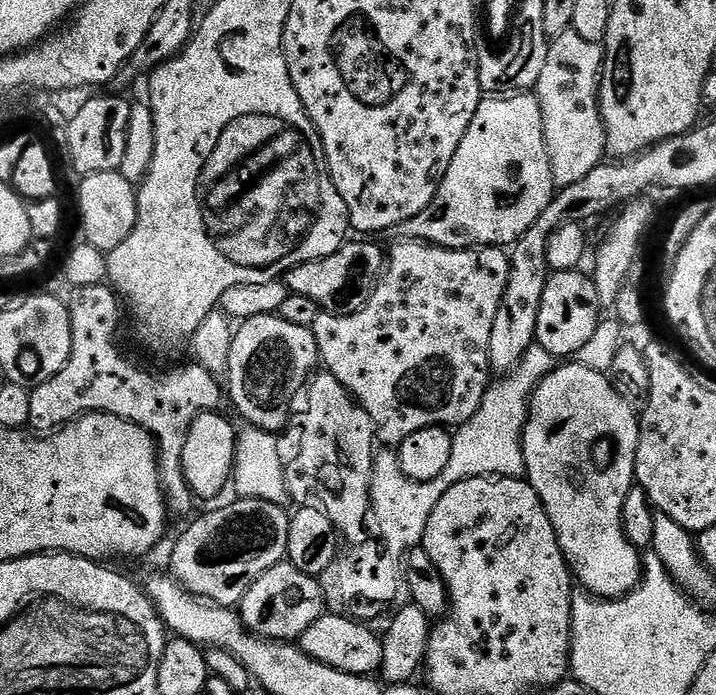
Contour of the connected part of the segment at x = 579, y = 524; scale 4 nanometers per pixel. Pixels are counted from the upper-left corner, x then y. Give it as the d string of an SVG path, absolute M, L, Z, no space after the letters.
M564 362L561 366L553 367L552 371L544 377L536 386L535 392L530 397L528 405L528 421L524 427L524 470L526 479L532 489L543 502L546 514L554 526L554 534L558 534L558 542L564 551L564 557L568 559L568 567L571 568L573 577L578 581L581 589L587 590L591 595L601 600L618 600L636 591L644 575L641 549L635 548L626 538L622 526L622 506L626 502L626 494L634 487L636 479L636 451L638 450L638 438L640 437L640 421L637 409L632 409L626 401L620 397L621 389L605 373L596 371L595 367L584 364L572 364L576 362Z

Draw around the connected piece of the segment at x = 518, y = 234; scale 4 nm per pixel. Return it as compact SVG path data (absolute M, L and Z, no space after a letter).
M525 94L514 98L484 98L481 99L478 106L478 114L474 114L474 122L470 122L470 130L466 130L466 138L462 138L462 146L458 146L458 154L454 154L454 162L450 162L450 170L446 170L446 174L442 178L440 189L436 197L432 199L432 204L426 206L426 210L422 214L418 214L413 220L408 220L402 226L402 232L405 232L403 234L405 237L419 240L426 244L434 244L437 248L511 246L522 238L522 234L526 234L526 230L530 230L530 226L534 226L534 222L538 222L542 210L546 210L546 206L550 206L550 202L557 191L554 174L550 166L550 154L546 150L546 138L544 137L544 127L542 126L542 110L539 102L536 101L535 95Z

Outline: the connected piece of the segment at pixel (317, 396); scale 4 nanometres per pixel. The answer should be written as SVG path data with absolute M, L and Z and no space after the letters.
M326 370L321 371L319 374L313 375L310 383L307 385L307 388L306 388L306 397L307 396L308 396L308 413L306 413L304 416L304 433L302 433L300 436L300 453L297 454L296 461L294 461L293 464L291 461L290 471L287 473L287 477L288 477L287 495L291 497L292 500L293 498L296 499L297 501L295 503L300 506L307 505L309 502L311 502L313 505L315 505L315 507L320 508L321 511L325 512L326 515L328 515L328 517L330 518L330 522L333 524L333 526L336 527L337 533L344 535L344 532L345 532L346 535L352 536L355 534L356 531L359 530L360 523L362 523L364 519L366 519L367 517L369 518L370 516L372 467L373 467L373 461L374 461L374 449L372 450L372 444L374 445L374 441L376 440L376 430L372 426L372 419L370 418L370 414L366 414L366 410L363 408L363 406L361 404L356 403L356 401L353 400L351 394L349 394L349 392L342 386L342 382L338 382L338 378L334 378Z

